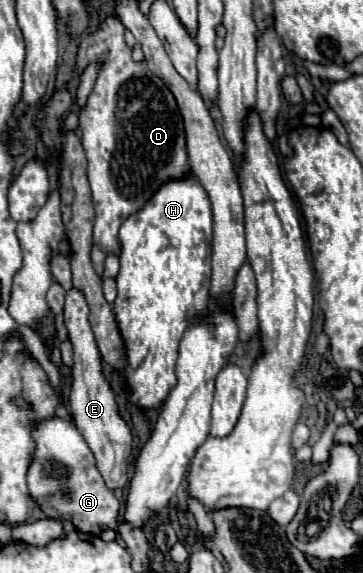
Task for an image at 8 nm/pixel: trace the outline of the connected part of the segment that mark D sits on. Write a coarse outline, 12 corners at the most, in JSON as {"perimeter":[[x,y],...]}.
{"perimeter":[[124,25],[82,37],[102,61],[80,115],[94,245],[192,175],[176,99]]}

